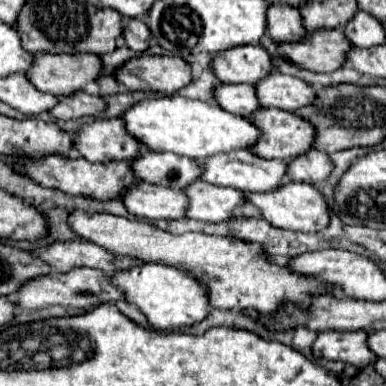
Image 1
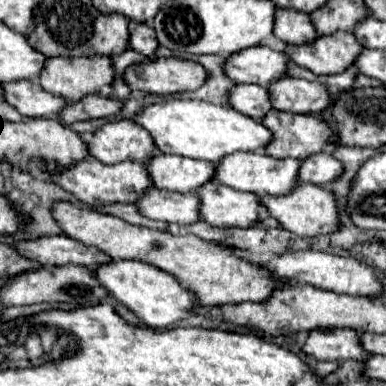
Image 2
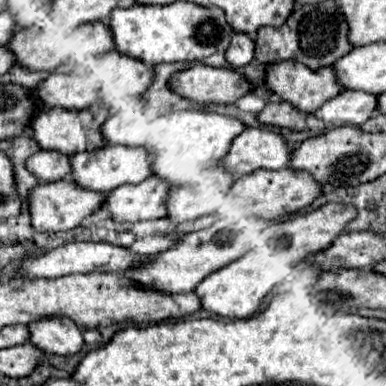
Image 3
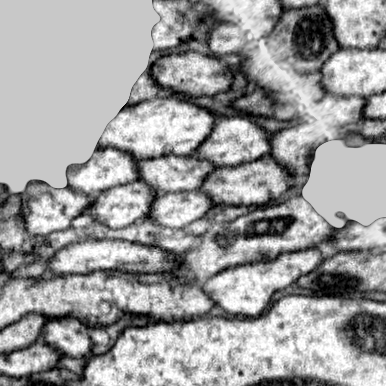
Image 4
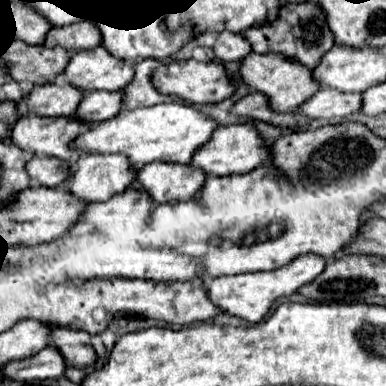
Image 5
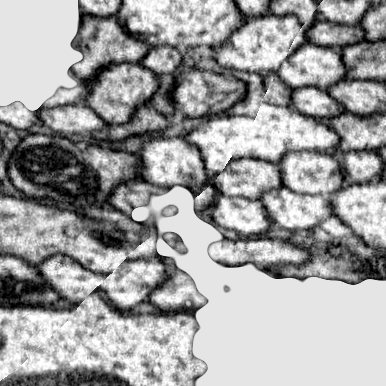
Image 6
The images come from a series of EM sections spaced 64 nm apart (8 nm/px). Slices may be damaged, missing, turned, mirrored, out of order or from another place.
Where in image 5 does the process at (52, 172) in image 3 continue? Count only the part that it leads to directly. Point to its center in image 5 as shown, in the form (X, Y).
(48, 172)

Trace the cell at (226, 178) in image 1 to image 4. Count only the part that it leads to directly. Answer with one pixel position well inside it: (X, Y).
(90, 172)

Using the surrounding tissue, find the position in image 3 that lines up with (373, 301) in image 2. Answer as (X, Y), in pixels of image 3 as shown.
(6, 294)

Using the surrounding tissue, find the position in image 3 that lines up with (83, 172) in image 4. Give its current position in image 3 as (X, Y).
(81, 171)

